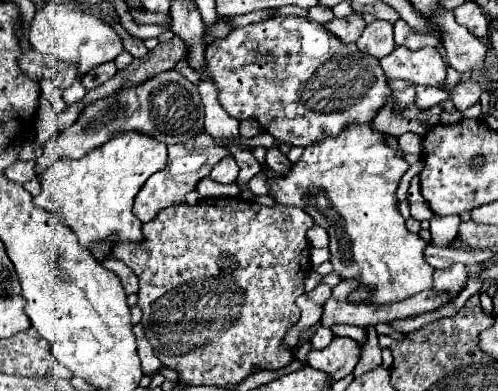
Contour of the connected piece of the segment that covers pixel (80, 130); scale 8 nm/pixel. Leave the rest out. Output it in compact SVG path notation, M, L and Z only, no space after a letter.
M174 69L164 71L140 85L124 85L116 93L102 97L100 101L92 101L92 105L86 105L84 113L80 113L80 117L68 129L64 129L52 141L48 141L48 145L44 147L44 155L36 159L38 173L42 173L54 161L64 157L80 159L88 155L92 149L98 149L98 145L104 145L116 135L128 131L154 137L164 145L176 145L186 143L190 137L194 137L202 129L202 125L204 105L200 101L198 87Z

